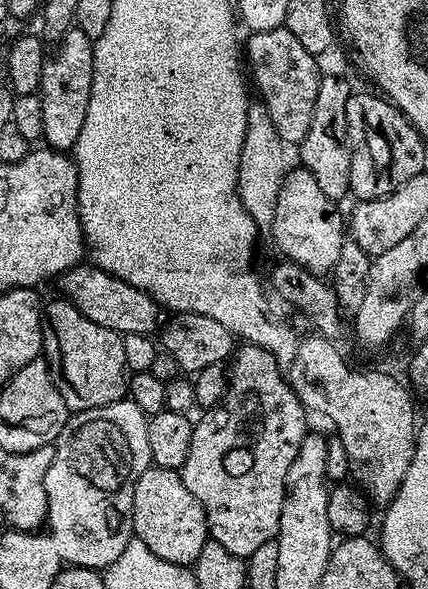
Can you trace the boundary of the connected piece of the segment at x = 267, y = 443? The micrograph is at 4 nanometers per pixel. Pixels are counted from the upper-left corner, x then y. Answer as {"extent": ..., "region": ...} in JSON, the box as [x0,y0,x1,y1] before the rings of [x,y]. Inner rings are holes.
{"extent":[180,343,308,558],"region":[[[243,343],[229,361],[224,398],[216,407],[205,409],[201,415],[202,421],[199,419],[194,425],[192,450],[188,450],[188,458],[180,470],[182,481],[188,490],[192,490],[192,498],[196,498],[204,510],[209,539],[220,542],[220,546],[232,554],[249,558],[256,554],[257,548],[264,546],[264,542],[278,535],[280,510],[286,497],[288,466],[292,466],[300,450],[300,442],[304,442],[308,434],[308,411],[290,388],[289,379],[278,366],[276,358],[260,346]]]}

